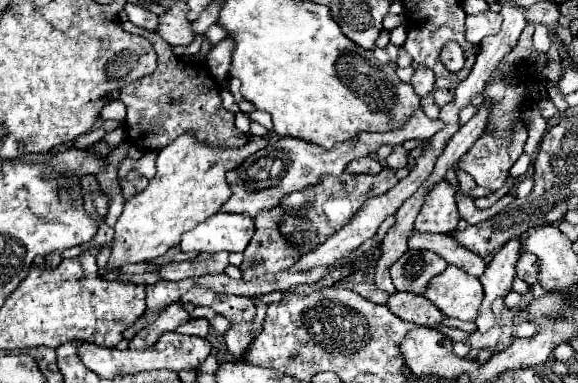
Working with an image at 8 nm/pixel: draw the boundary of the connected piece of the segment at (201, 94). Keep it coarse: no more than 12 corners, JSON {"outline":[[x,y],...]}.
{"outline":[[157,32],[151,76],[125,86],[127,140],[165,148],[195,132],[243,146],[235,114],[201,62],[181,60]]}

